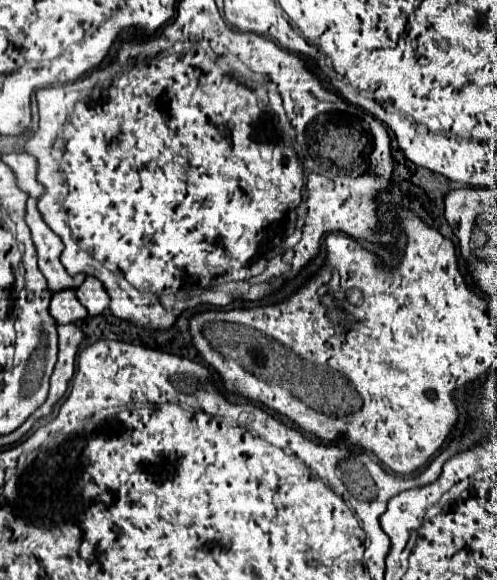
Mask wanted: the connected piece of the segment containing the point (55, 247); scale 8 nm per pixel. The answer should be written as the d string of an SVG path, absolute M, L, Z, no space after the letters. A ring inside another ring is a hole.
M33 197L27 199L27 203L25 203L25 223L31 229L31 239L33 239L35 249L37 249L39 269L49 281L47 289L51 293L59 293L63 289L77 289L85 281L85 275L71 277L71 275L67 275L67 271L63 271L63 265L59 263L59 251L63 251L63 243L47 227L47 223L43 223L43 219L39 219L35 203L37 203L37 199L33 199Z

